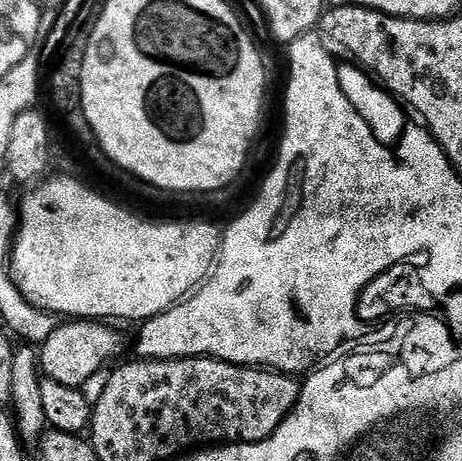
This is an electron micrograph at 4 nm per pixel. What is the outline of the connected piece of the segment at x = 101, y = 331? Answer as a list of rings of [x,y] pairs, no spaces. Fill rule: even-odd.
[[[66,320],[57,325],[52,332],[52,336],[48,336],[46,342],[40,346],[40,369],[47,379],[55,381],[64,386],[85,387],[85,382],[89,378],[94,378],[102,370],[105,362],[110,362],[122,350],[122,338],[113,330],[113,325],[107,324],[102,320]]]

